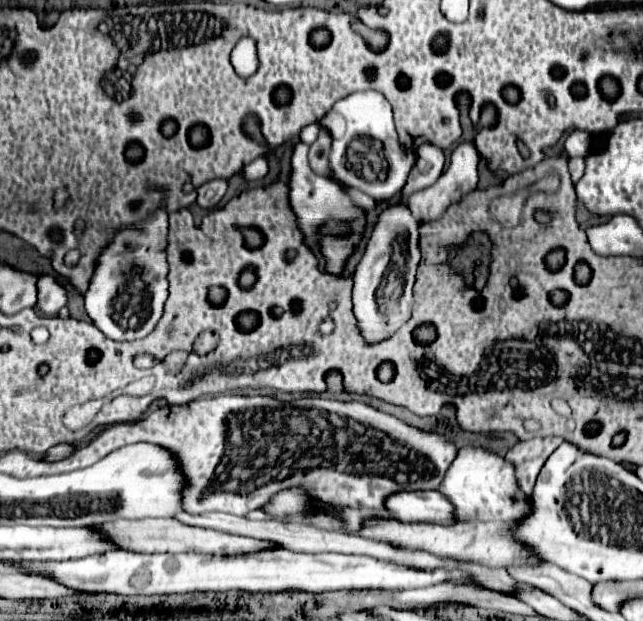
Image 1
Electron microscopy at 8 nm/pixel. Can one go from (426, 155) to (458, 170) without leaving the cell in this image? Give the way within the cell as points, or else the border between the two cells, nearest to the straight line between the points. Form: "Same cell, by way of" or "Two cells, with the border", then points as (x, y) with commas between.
Two cells, with the border (406, 202), (410, 195), (416, 191), (421, 191), (434, 185), (444, 170)

